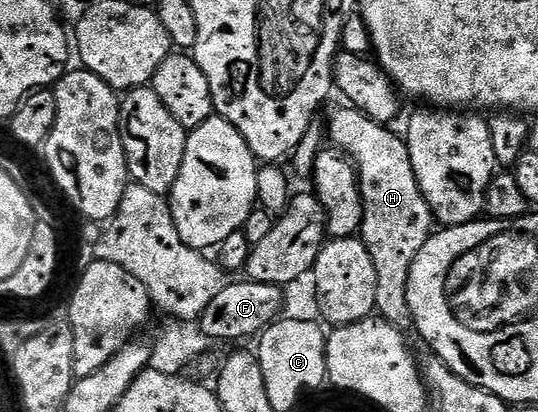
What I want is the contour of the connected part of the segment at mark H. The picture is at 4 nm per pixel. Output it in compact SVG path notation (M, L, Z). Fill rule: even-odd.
M343 105L340 111L333 112L331 124L325 127L330 142L351 158L355 172L359 174L363 220L358 238L363 240L365 249L369 249L373 269L377 269L375 311L394 327L403 329L411 323L407 304L407 270L433 233L433 216L417 185L413 161L409 161L407 140L402 134L394 135L391 130L390 126L373 121L350 105Z

